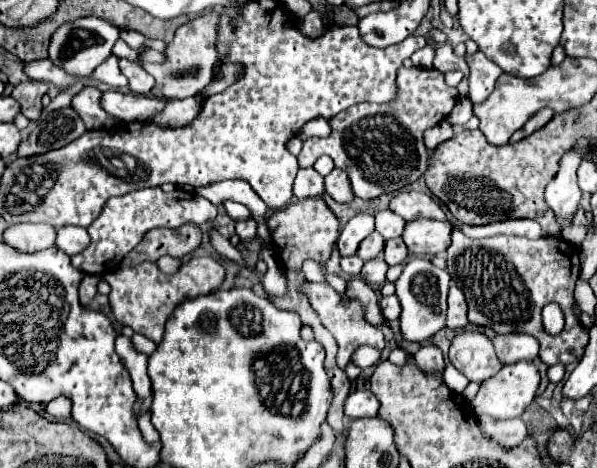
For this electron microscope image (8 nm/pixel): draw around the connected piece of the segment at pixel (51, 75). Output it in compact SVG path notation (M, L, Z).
M34 60L26 64L26 74L34 80L46 80L46 82L54 82L58 86L72 86L78 78L66 74L62 68L54 66L50 60Z

